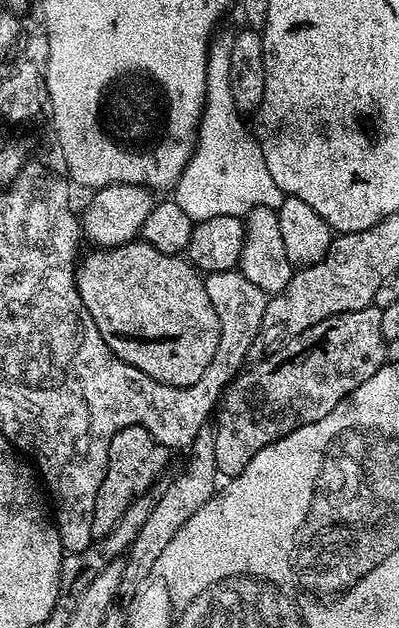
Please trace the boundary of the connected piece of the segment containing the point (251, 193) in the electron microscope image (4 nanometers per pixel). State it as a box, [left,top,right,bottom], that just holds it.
[173,30,285,224]

